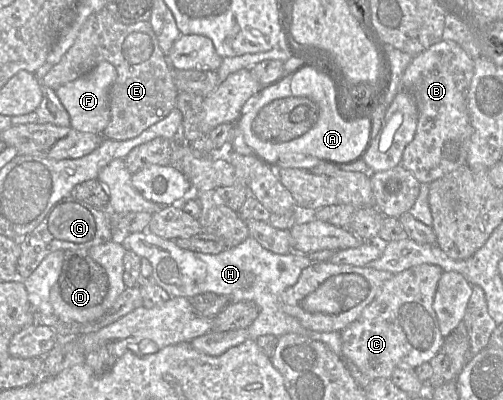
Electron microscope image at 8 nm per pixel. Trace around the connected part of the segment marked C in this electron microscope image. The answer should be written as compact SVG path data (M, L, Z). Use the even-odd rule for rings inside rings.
M421 264L413 266L407 270L404 270L398 274L393 275L392 278L390 278L383 284L382 288L380 289L374 300L362 310L361 314L354 322L349 324L341 332L340 355L347 364L348 368L350 366L354 366L370 379L391 378L392 373L396 368L415 369L421 364L431 361L431 359L439 352L445 340L445 338L442 336L440 332L437 316L433 308L433 300L435 297L435 292L442 273L443 270L441 269L440 266L433 264Z

